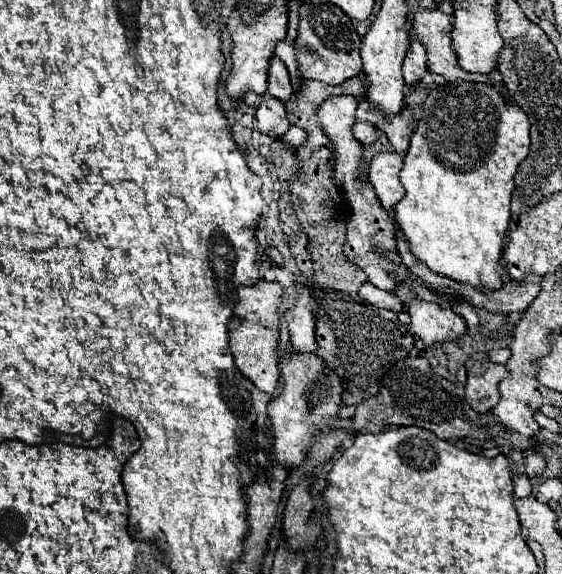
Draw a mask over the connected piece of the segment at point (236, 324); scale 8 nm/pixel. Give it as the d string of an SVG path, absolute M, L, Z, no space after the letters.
M262 280L256 286L242 286L238 290L238 304L234 318L230 320L230 350L234 354L236 368L262 392L272 394L280 380L278 368L278 332L280 332L280 304L286 296L278 282Z

